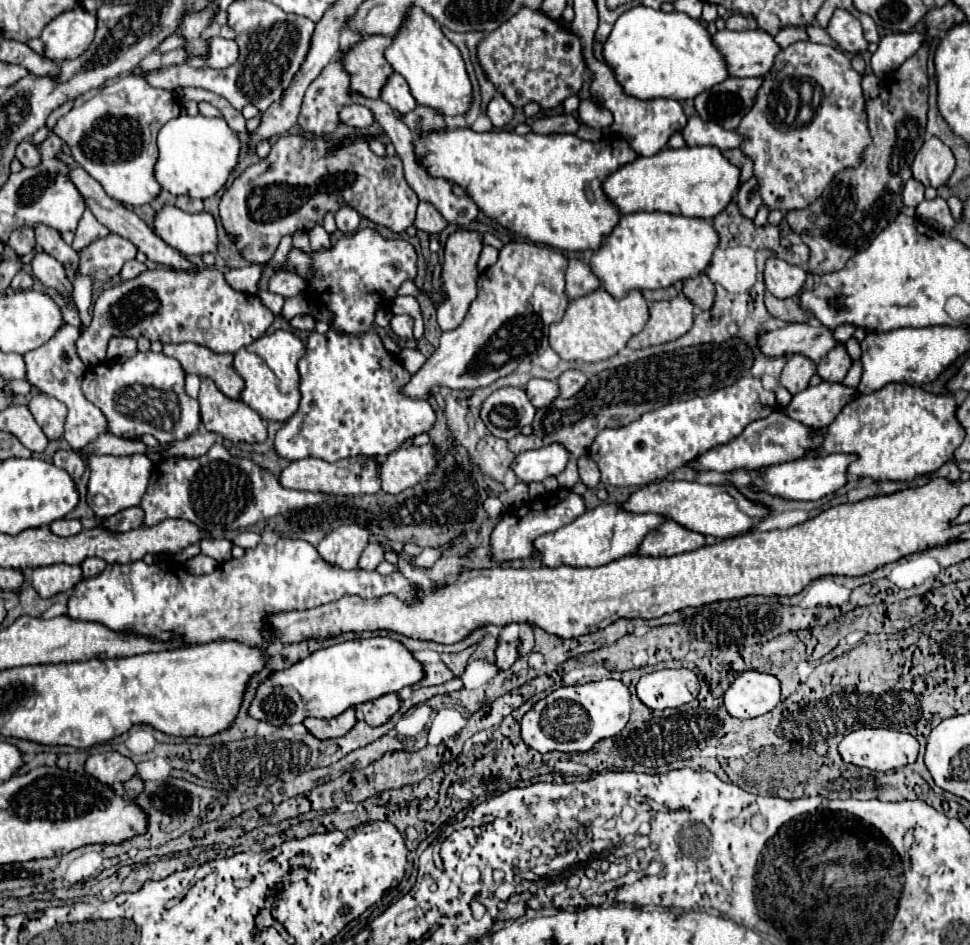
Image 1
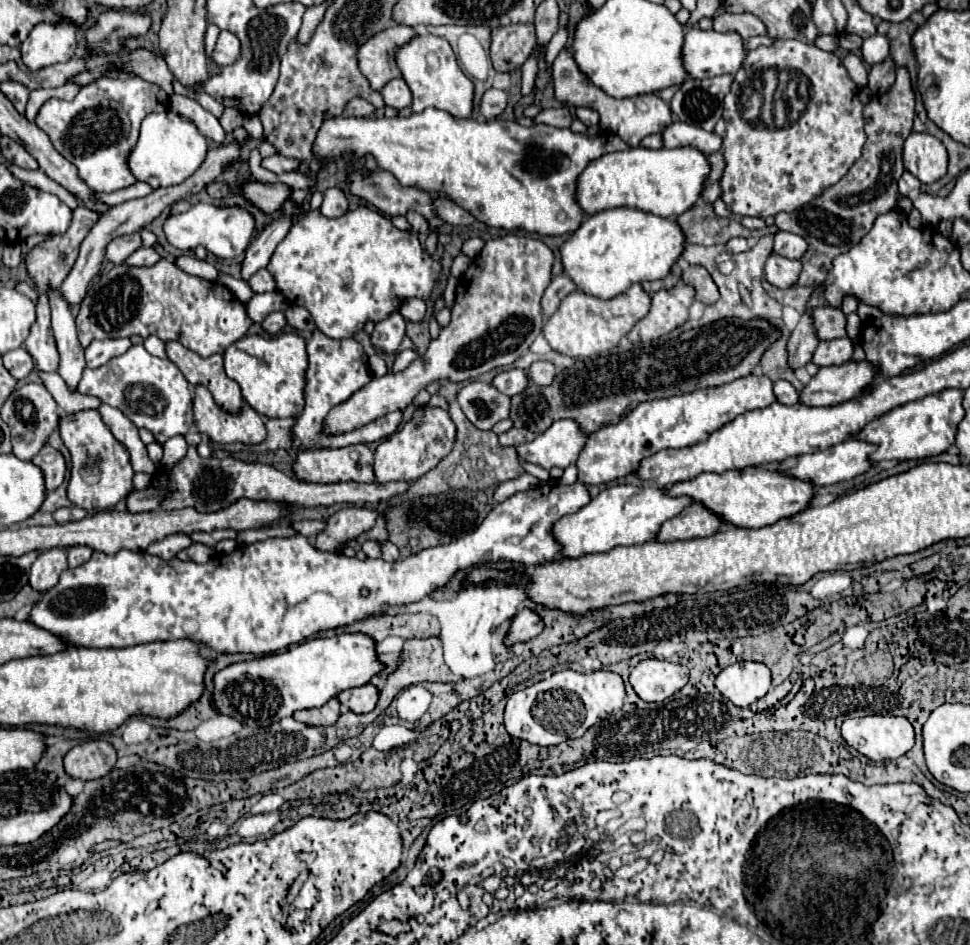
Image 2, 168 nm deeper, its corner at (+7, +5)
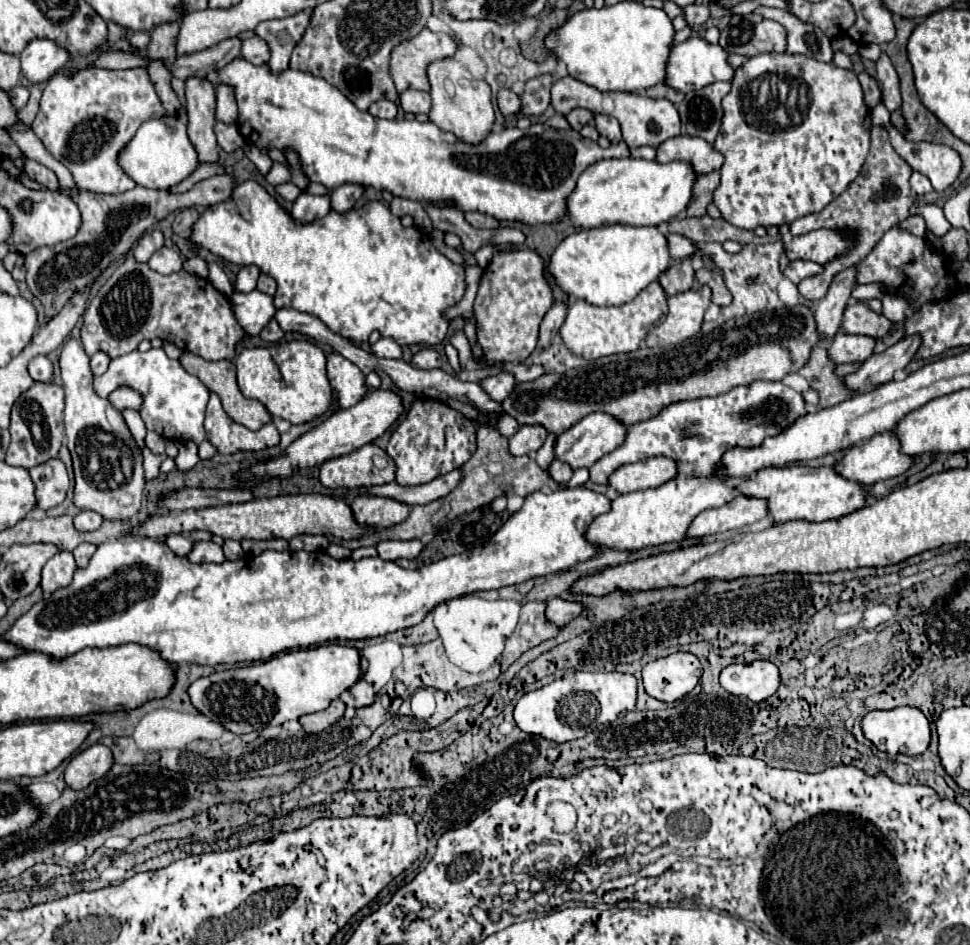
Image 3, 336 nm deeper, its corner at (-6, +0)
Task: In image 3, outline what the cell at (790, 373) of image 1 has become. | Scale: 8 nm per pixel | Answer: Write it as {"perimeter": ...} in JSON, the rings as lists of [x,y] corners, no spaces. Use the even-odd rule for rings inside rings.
{"perimeter":[[[855,267],[843,269],[839,275],[835,275],[827,295],[817,301],[813,313],[815,313],[817,331],[823,335],[823,341],[831,341],[837,335],[847,299],[851,297],[851,291],[855,285],[857,285]]]}

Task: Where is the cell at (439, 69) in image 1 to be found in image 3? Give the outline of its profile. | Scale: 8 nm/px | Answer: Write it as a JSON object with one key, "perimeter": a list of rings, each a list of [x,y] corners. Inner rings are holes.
{"perimeter":[[[437,59],[429,63],[427,77],[431,85],[431,111],[429,121],[433,121],[443,131],[455,133],[463,143],[479,145],[495,123],[495,113],[491,105],[491,87],[483,79],[473,79],[473,75],[455,59]]]}

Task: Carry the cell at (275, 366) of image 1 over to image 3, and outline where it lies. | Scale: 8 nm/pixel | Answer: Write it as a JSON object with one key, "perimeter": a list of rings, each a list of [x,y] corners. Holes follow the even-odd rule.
{"perimeter":[[[289,341],[289,343],[279,343],[273,347],[255,347],[255,349],[243,349],[235,357],[235,367],[237,367],[237,381],[239,389],[245,397],[257,399],[265,405],[265,409],[279,419],[287,419],[289,423],[307,423],[317,417],[321,417],[333,399],[333,391],[329,387],[327,371],[325,371],[325,353],[321,347],[317,347],[311,341]]]}

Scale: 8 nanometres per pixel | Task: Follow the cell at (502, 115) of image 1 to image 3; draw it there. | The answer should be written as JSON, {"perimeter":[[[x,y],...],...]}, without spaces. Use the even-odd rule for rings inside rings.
{"perimeter":[[[503,87],[497,93],[497,107],[507,117],[507,115],[513,115],[513,113],[517,113],[521,109],[521,101],[519,101],[519,97],[511,89]]]}

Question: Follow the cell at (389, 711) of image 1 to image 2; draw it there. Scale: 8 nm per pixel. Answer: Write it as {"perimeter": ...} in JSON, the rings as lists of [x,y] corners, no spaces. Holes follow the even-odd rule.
{"perimeter":[[[364,684],[358,688],[350,688],[350,700],[348,708],[356,714],[366,714],[370,712],[378,702],[378,690],[372,684]]]}

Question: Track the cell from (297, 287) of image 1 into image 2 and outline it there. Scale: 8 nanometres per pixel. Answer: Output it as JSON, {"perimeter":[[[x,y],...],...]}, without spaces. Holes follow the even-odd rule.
{"perimeter":[[[266,268],[258,270],[258,272],[248,280],[248,284],[250,284],[250,288],[252,288],[254,292],[274,292],[274,278],[272,278],[272,274],[270,274]]]}

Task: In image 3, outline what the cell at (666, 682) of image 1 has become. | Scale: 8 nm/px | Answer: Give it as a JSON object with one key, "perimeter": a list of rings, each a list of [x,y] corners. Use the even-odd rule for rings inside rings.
{"perimeter":[[[675,653],[643,667],[643,685],[647,695],[665,703],[673,703],[693,691],[699,677],[701,663],[691,653]]]}

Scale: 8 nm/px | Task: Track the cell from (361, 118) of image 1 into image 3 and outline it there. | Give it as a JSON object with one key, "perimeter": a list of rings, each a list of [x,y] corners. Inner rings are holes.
{"perimeter":[[[383,99],[383,101],[375,101],[371,107],[369,107],[369,113],[379,117],[379,119],[395,119],[397,117],[397,105]]]}

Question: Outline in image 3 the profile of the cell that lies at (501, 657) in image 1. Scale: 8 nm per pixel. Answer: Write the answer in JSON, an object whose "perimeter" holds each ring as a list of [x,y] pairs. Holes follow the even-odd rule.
{"perimeter":[[[549,599],[547,601],[547,611],[545,617],[549,623],[555,623],[557,627],[565,627],[571,619],[575,619],[581,613],[581,605],[573,601],[563,601],[563,599]]]}

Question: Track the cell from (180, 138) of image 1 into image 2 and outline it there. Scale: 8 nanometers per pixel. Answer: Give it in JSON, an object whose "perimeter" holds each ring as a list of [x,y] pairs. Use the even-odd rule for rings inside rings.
{"perimeter":[[[154,112],[142,120],[138,142],[128,156],[128,168],[138,182],[146,182],[152,188],[166,188],[182,182],[204,162],[208,140],[196,130],[188,120],[182,120],[178,114]]]}

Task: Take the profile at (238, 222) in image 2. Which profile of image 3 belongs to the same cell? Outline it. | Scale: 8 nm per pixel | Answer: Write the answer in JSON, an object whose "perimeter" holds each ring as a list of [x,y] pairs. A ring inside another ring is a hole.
{"perimeter":[[[245,181],[233,189],[227,201],[211,205],[197,219],[191,229],[191,243],[235,265],[257,265],[277,281],[275,305],[279,309],[291,307],[315,315],[331,331],[353,343],[365,343],[371,331],[379,331],[383,337],[393,337],[399,345],[437,345],[447,335],[443,311],[459,303],[465,293],[463,267],[435,251],[431,243],[429,249],[425,249],[423,233],[415,227],[403,227],[399,217],[379,201],[369,201],[361,209],[343,215],[329,211],[323,219],[299,225],[259,183]]]}

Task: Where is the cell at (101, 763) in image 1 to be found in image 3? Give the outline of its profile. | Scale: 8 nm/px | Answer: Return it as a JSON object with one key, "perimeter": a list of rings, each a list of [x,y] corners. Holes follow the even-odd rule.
{"perimeter":[[[91,745],[77,753],[65,771],[65,783],[71,789],[89,787],[95,779],[101,779],[113,767],[113,753],[105,745]]]}

